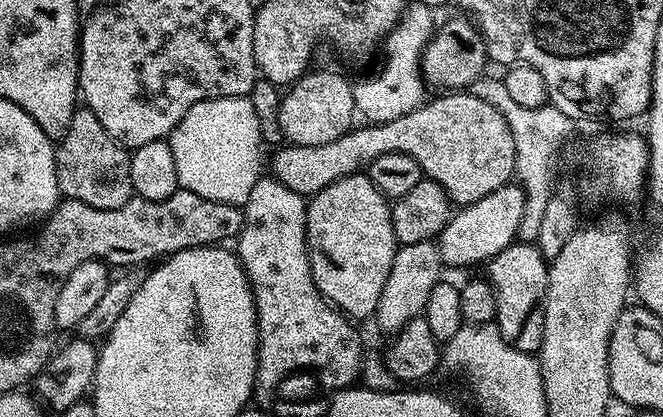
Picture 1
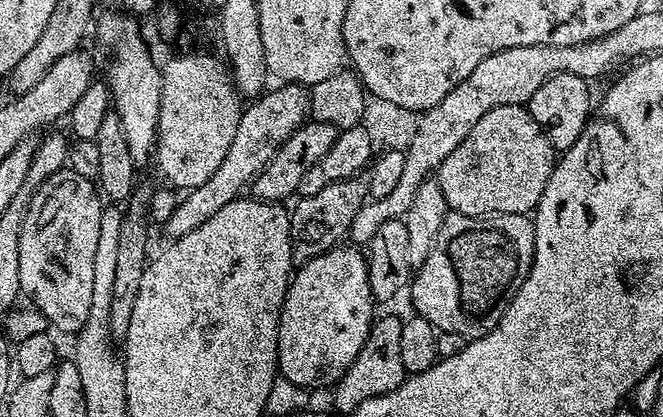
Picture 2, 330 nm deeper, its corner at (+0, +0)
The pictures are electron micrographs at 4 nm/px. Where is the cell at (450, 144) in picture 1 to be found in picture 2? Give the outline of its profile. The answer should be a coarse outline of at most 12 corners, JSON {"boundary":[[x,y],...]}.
{"boundary":[[525,105],[494,106],[439,166],[453,212],[523,216],[557,159]]}

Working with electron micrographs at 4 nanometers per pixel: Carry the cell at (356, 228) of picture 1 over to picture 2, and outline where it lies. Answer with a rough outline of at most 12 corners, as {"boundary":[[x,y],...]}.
{"boundary":[[365,253],[292,273],[276,366],[331,389],[374,319]]}

